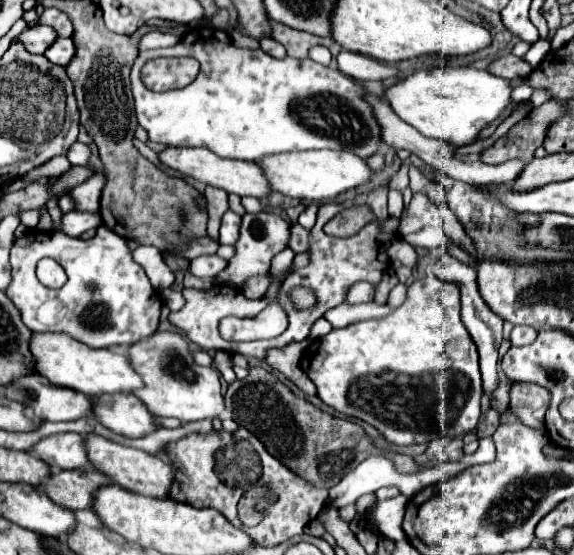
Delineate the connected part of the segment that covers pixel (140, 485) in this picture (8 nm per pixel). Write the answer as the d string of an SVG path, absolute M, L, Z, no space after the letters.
M86 435L84 445L88 447L88 461L92 463L92 467L98 471L104 471L104 475L108 475L112 483L118 483L120 487L138 495L148 495L148 497L158 497L158 499L164 499L168 495L170 483L174 479L174 467L162 457L148 455L140 449L112 443L100 435Z

